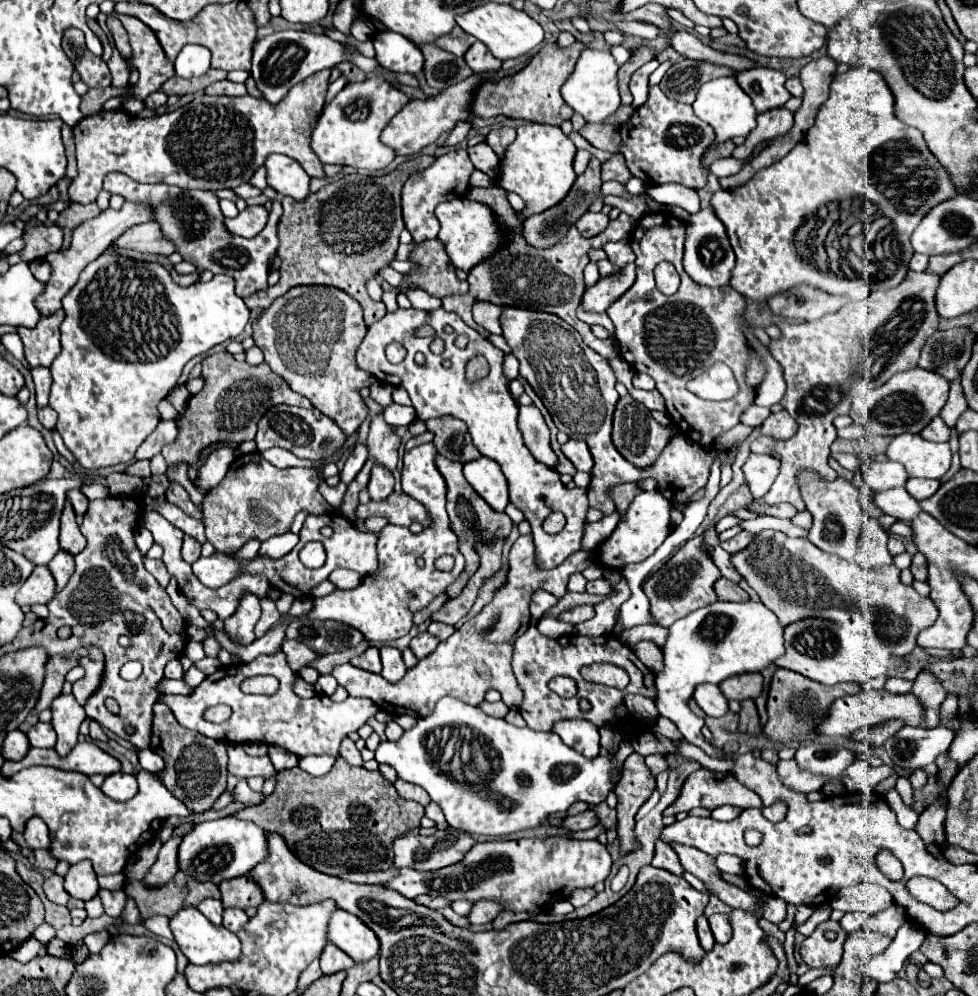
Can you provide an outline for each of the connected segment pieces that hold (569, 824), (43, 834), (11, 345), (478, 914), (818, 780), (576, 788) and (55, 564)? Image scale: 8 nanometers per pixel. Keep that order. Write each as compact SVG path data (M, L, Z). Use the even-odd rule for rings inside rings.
M589 807L587 811L579 813L579 815L573 815L573 817L565 817L563 825L571 831L583 831L583 829L589 829L589 827L595 827L599 823L599 817L597 817L597 811L593 807Z
M33 817L29 819L27 827L25 827L25 843L31 847L31 849L49 849L49 829L47 825L43 823L43 819L39 817Z
M17 333L1 335L1 343L3 343L3 347L5 347L5 349L15 357L15 359L19 359L19 361L23 363L23 367L27 367L27 369L29 369L27 359L25 359L25 355L23 355L23 343L21 343L21 339L19 339L19 335L17 335Z
M481 899L481 903L475 903L473 909L469 911L469 915L465 915L465 917L467 917L467 921L471 925L479 927L479 925L491 923L499 915L499 911L501 911L501 907L497 903L491 903L487 899Z
M779 761L777 775L781 777L781 783L793 791L799 793L811 793L825 785L825 779L821 775L809 775L797 767L795 761Z
M443 697L437 703L433 715L421 717L417 725L405 731L399 741L395 743L383 741L375 751L375 759L379 763L389 763L401 779L421 785L429 793L429 797L443 809L447 823L451 827L471 835L493 837L509 835L527 827L539 827L543 819L547 819L551 813L567 811L567 807L575 801L585 801L589 805L601 803L613 787L611 779L615 767L613 753L609 753L609 757L595 759L585 759L583 755L577 755L577 763L575 755L577 753L571 747L567 747L555 733L533 731L529 727L519 729L507 723L505 719L489 717L477 707L465 705L451 697ZM441 727L449 729L471 727L475 733L487 739L487 743L491 743L491 747L499 755L499 773L495 773L489 781L483 781L481 789L475 789L471 783L457 781L449 773L441 771L435 749L437 733L441 733ZM561 765L573 765L575 767L573 775L563 779L559 769Z
M59 551L59 553L51 559L49 569L51 569L51 573L53 573L55 581L57 581L57 591L61 591L61 589L67 585L69 577L73 575L73 569L75 569L73 557L71 557L71 555L65 555L65 551Z

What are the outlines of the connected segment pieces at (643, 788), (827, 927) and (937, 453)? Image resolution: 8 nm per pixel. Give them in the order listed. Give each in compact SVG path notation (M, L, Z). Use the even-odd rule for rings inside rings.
M631 753L625 759L623 777L615 785L617 835L619 835L619 855L621 857L641 849L641 843L635 835L635 815L653 791L655 791L655 777L647 769L643 755Z
M827 921L827 923L819 923L817 929L813 931L813 935L809 935L803 943L801 943L801 955L803 961L811 967L829 967L829 965L837 965L841 961L843 955L843 941L845 941L847 933L839 927L839 923L835 921ZM827 931L837 933L837 939L829 941L825 937Z
M913 433L897 435L887 449L887 457L901 463L911 477L941 479L951 467L949 443L931 443Z

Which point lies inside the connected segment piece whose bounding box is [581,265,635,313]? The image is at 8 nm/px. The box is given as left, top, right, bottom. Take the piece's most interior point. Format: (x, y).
(596, 299)

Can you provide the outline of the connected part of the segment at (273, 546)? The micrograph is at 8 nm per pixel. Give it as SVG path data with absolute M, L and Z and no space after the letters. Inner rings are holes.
M293 533L275 535L275 537L267 539L267 541L263 541L263 545L261 545L259 551L261 551L263 557L281 557L287 551L291 551L297 545L297 541L299 541L299 537L293 535Z

